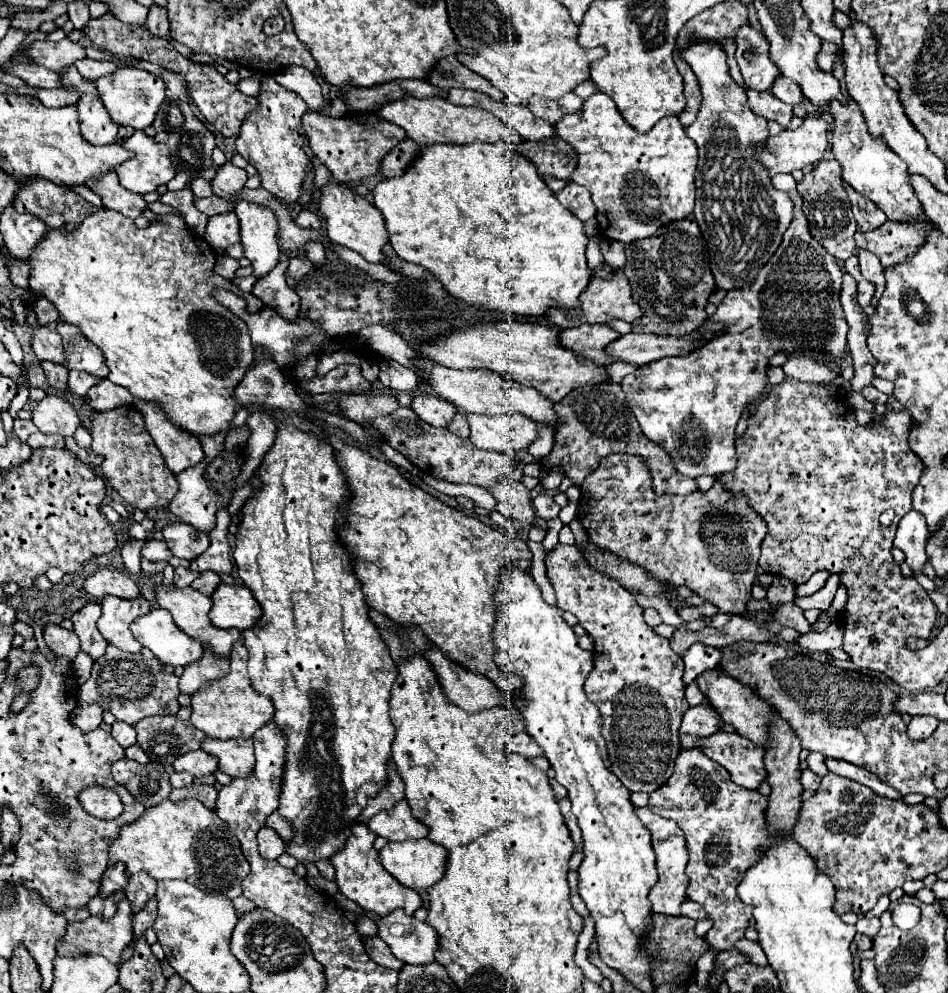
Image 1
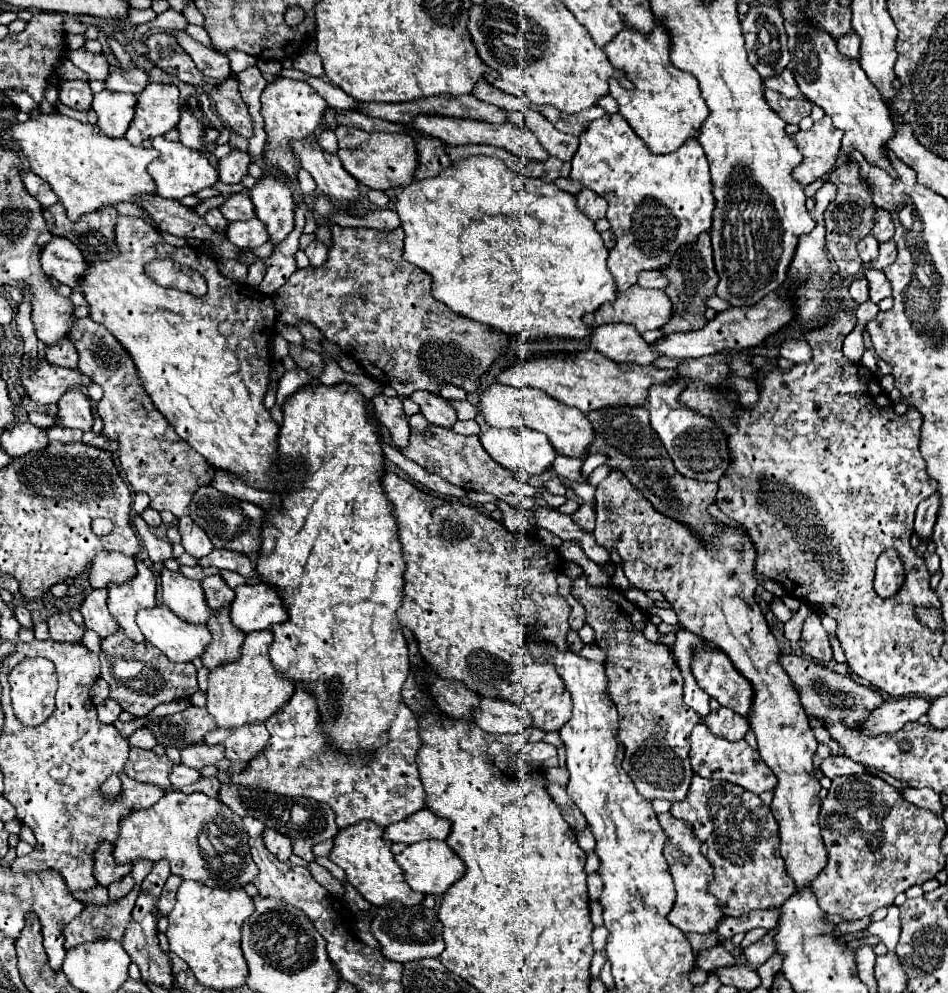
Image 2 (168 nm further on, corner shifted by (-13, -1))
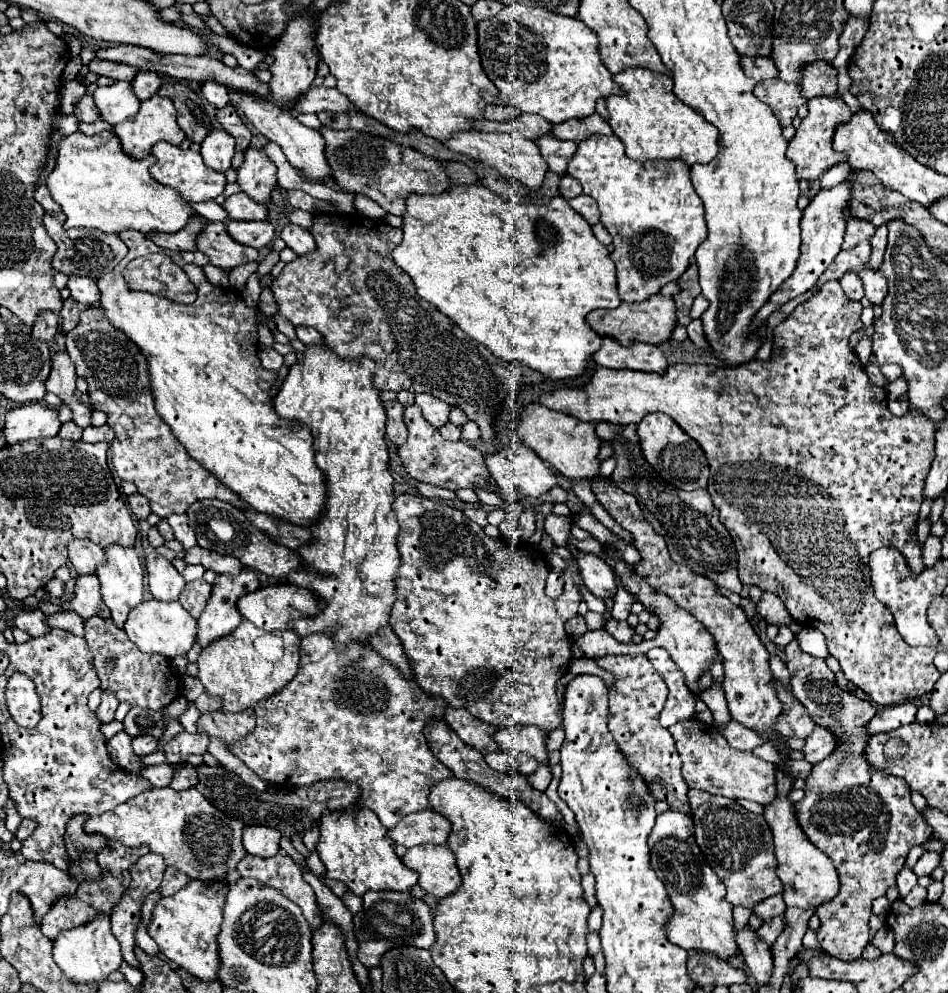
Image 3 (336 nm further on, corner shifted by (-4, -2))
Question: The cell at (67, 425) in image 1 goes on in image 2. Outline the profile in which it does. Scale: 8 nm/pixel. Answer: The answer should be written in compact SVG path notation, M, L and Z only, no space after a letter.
M79 388L67 390L59 400L59 424L79 428L83 432L93 428L93 412L87 394Z

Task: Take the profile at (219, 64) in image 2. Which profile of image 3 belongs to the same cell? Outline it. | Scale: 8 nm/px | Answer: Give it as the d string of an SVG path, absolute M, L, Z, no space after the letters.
M206 81L202 85L202 93L204 97L214 105L214 107L224 107L228 103L228 89L222 85L216 85L216 81Z

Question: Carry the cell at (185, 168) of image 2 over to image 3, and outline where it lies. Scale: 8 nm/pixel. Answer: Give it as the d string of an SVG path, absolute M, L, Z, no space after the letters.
M160 141L152 147L152 155L158 159L150 167L152 177L158 183L164 183L164 185L176 189L176 193L180 193L180 197L184 197L184 201L210 201L210 199L216 199L224 191L226 177L222 173L216 173L214 169L208 169L202 163L200 153L196 153L192 149L182 151L180 147L174 147L174 145L168 145L168 143Z

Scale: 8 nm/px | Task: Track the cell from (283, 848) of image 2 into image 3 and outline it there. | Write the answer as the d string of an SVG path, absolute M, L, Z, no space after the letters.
M252 825L244 829L244 849L250 855L258 855L258 857L274 857L280 851L280 833L272 827L264 827L264 825Z

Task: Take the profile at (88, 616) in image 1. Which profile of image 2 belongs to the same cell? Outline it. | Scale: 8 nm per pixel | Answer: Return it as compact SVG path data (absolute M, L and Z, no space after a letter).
M107 588L91 590L87 594L87 598L83 600L79 612L85 618L85 626L91 628L91 630L95 630L101 638L113 634L119 628L117 622L115 622L115 618L107 610Z

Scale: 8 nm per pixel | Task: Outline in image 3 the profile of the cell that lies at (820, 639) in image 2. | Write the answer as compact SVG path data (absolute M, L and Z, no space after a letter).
M794 637L784 647L784 655L786 655L786 665L788 665L788 671L792 677L790 683L792 683L794 697L808 709L808 715L812 717L812 721L816 725L824 725L840 737L838 751L812 767L812 775L806 779L806 787L804 787L806 795L802 801L796 803L796 815L798 815L798 823L800 823L802 831L806 833L806 837L832 859L832 863L838 871L838 877L840 877L838 895L832 901L828 901L816 909L816 915L820 919L820 931L818 931L820 947L828 955L838 957L842 961L856 961L856 959L860 959L864 947L870 943L868 911L870 911L872 901L876 897L882 897L888 887L896 885L896 875L902 871L908 851L914 845L920 845L926 839L930 839L932 827L924 821L924 817L916 811L914 803L910 801L910 789L908 789L906 781L870 767L862 757L862 751L868 743L868 735L864 733L862 725L874 717L876 707L872 707L870 701L862 701L854 695L846 693L844 689L840 689L836 685L834 673L828 669L826 661L804 653L798 645L798 637Z

